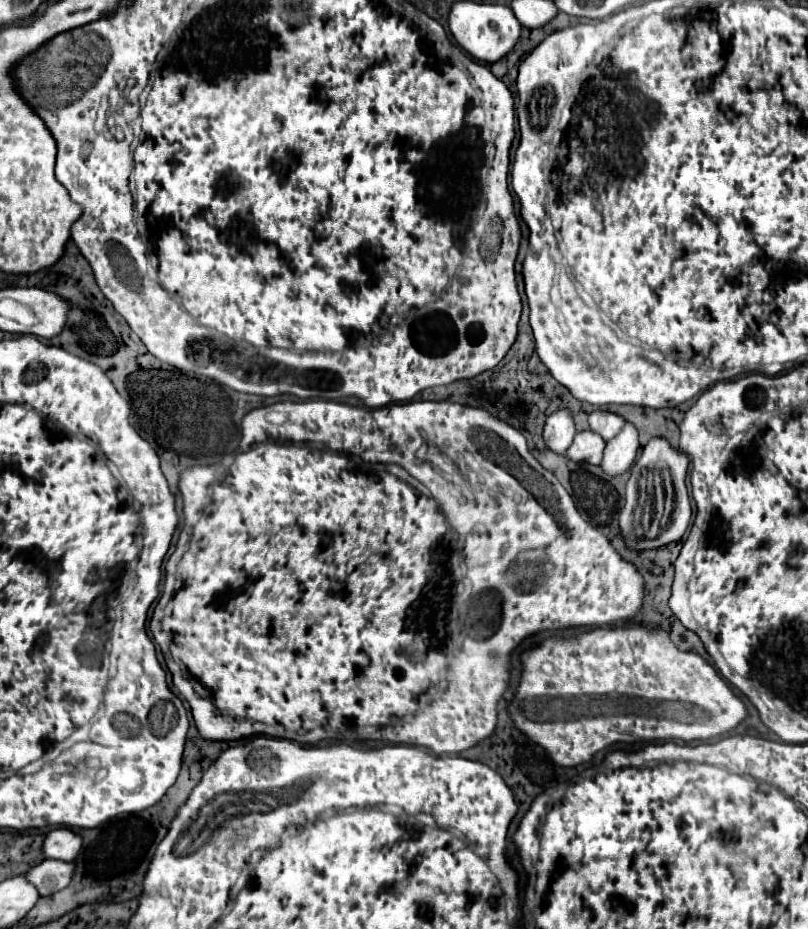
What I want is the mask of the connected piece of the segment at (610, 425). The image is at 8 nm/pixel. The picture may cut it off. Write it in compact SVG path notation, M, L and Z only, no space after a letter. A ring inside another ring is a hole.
M593 411L589 415L589 429L593 433L599 433L603 437L603 441L611 441L611 437L615 437L619 433L619 429L623 429L623 425L625 425L623 417L615 415L615 413Z

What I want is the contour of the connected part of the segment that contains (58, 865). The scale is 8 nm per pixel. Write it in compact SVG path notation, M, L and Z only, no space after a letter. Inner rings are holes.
M47 859L47 861L41 861L39 865L31 867L25 873L25 877L27 877L27 881L31 881L31 885L35 885L37 893L41 897L47 897L69 885L73 869L75 869L73 863Z

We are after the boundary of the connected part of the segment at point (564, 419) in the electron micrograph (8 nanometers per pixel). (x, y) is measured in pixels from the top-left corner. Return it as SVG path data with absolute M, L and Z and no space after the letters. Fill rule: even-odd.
M559 409L547 417L543 427L543 441L545 447L557 455L565 453L575 437L575 423L569 409Z

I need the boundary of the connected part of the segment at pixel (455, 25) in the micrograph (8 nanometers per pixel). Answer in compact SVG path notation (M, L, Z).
M455 1L449 9L447 21L449 21L449 31L453 33L459 47L483 63L495 63L501 57L505 57L515 47L521 33L521 25L507 5Z

